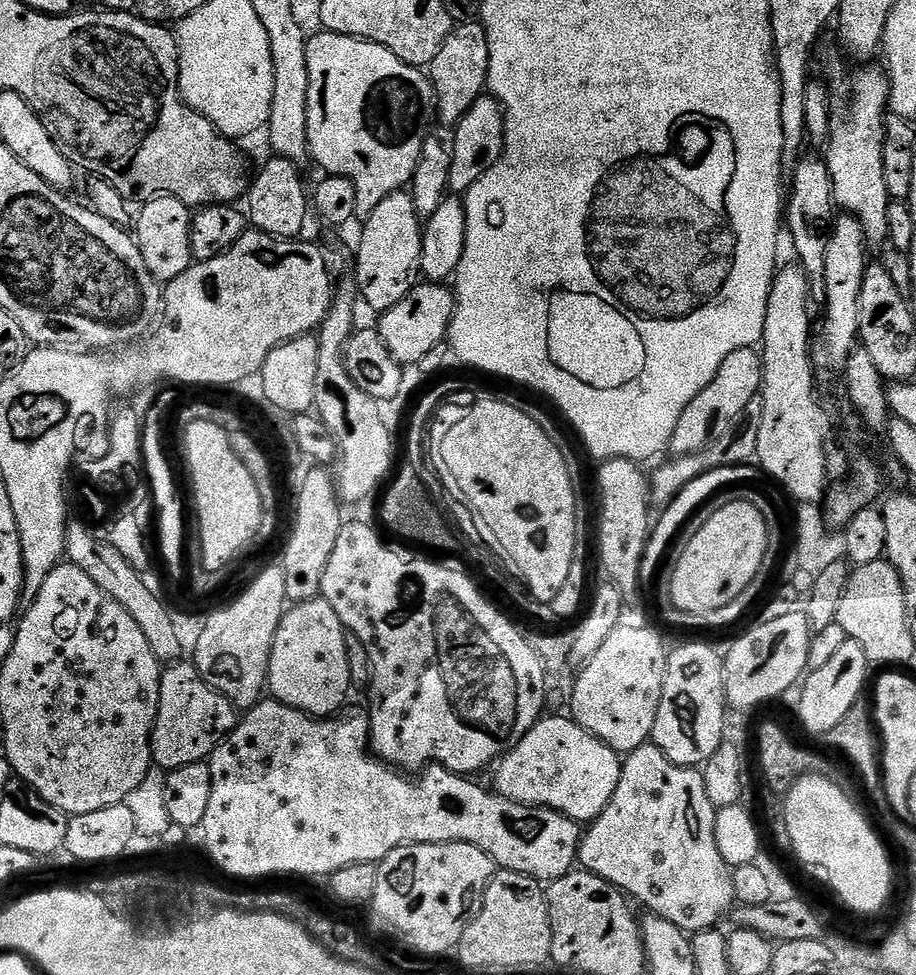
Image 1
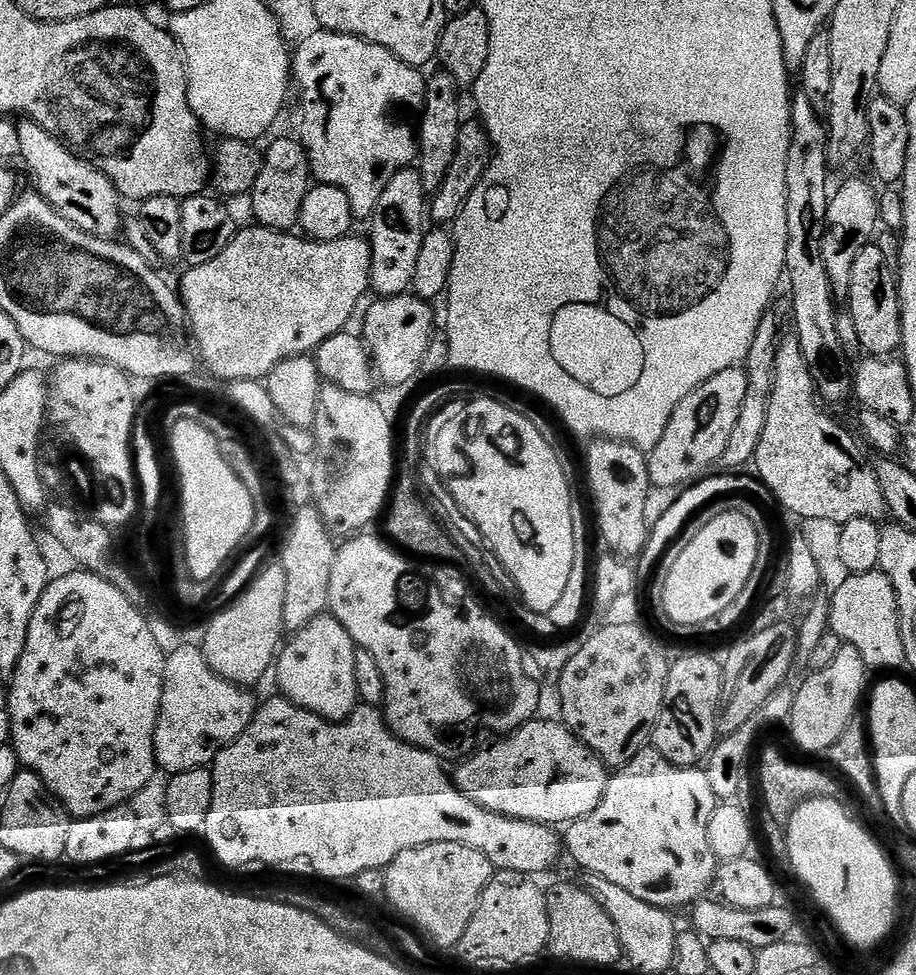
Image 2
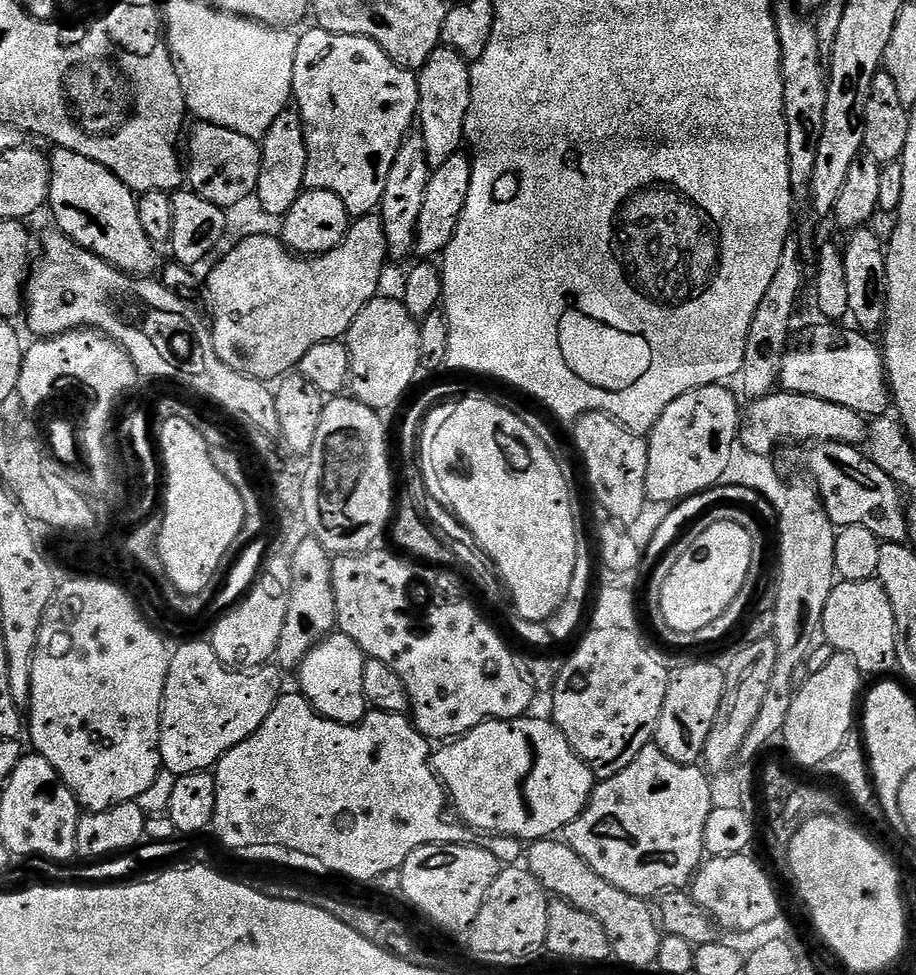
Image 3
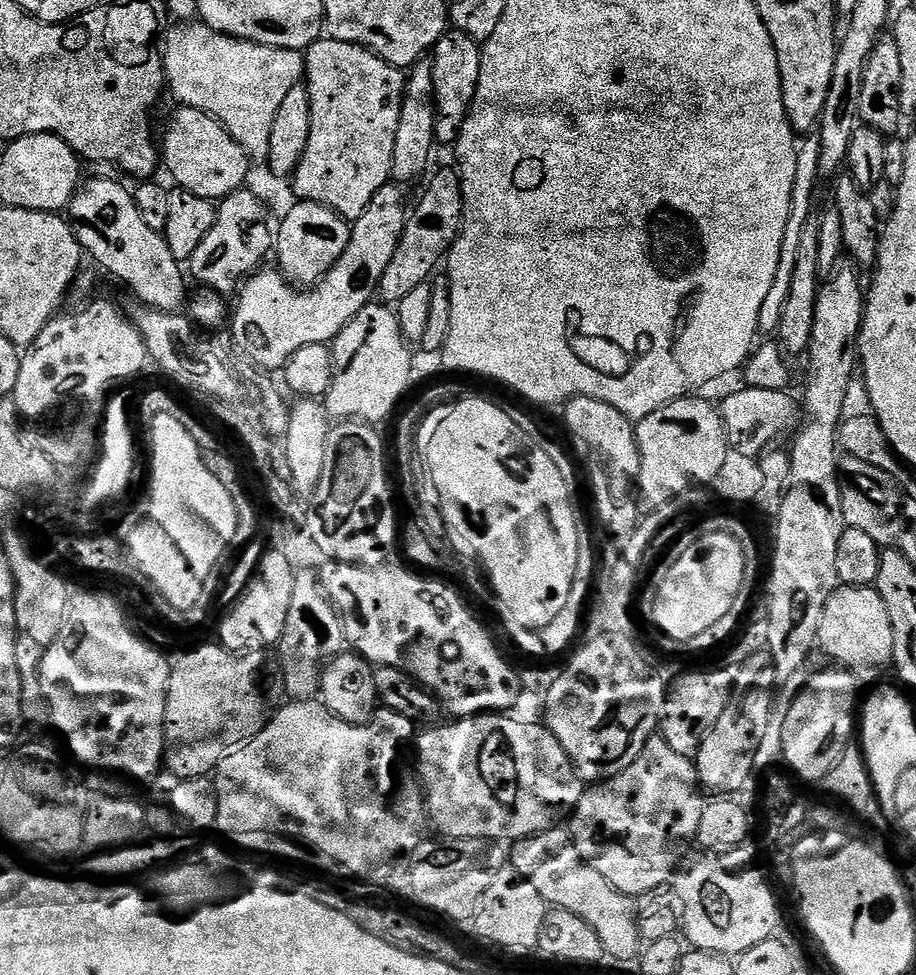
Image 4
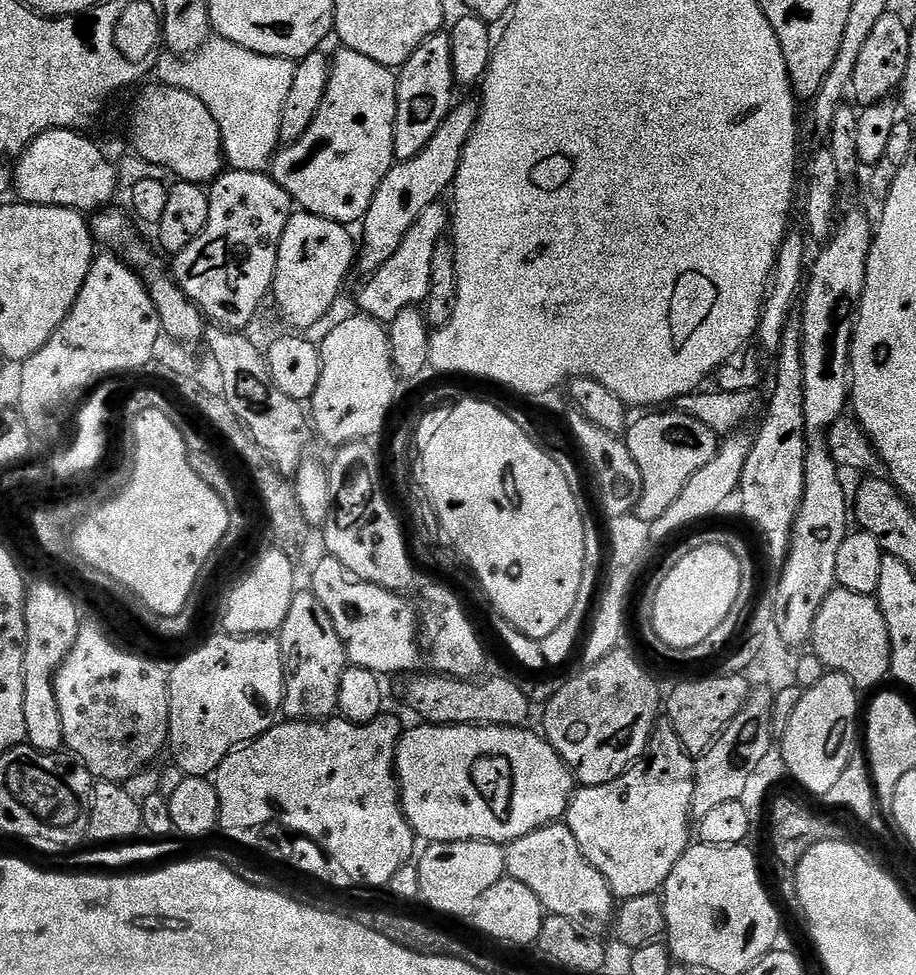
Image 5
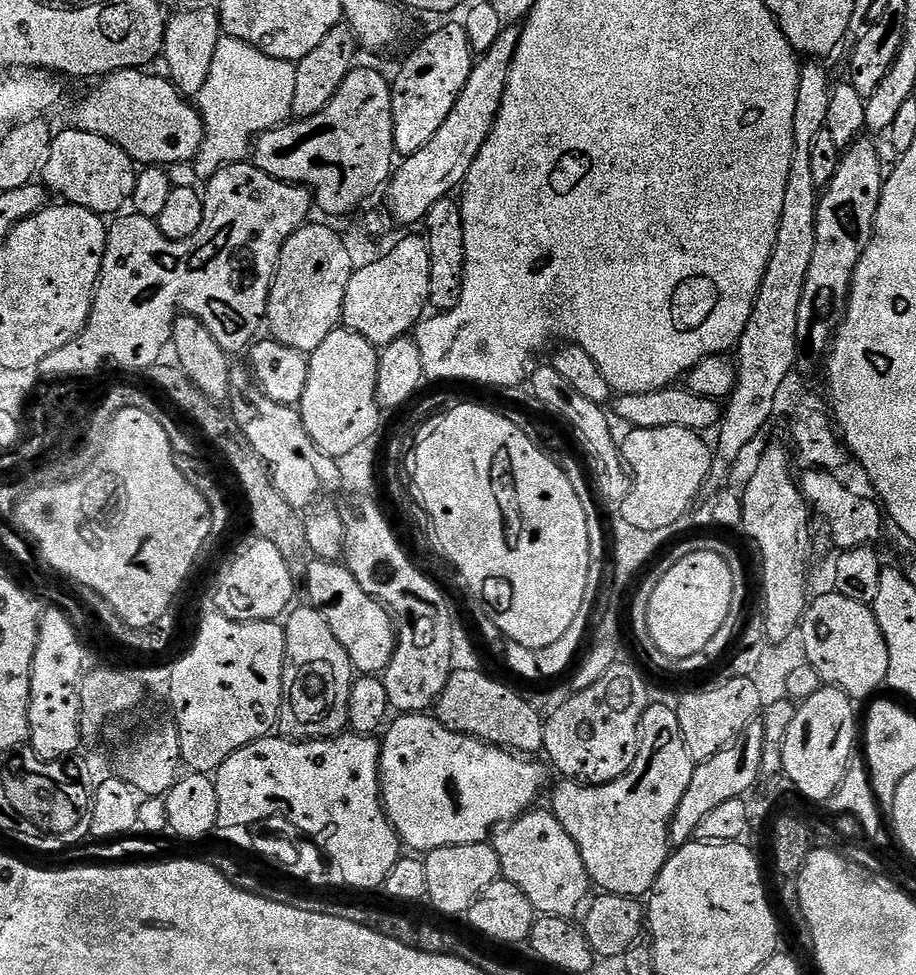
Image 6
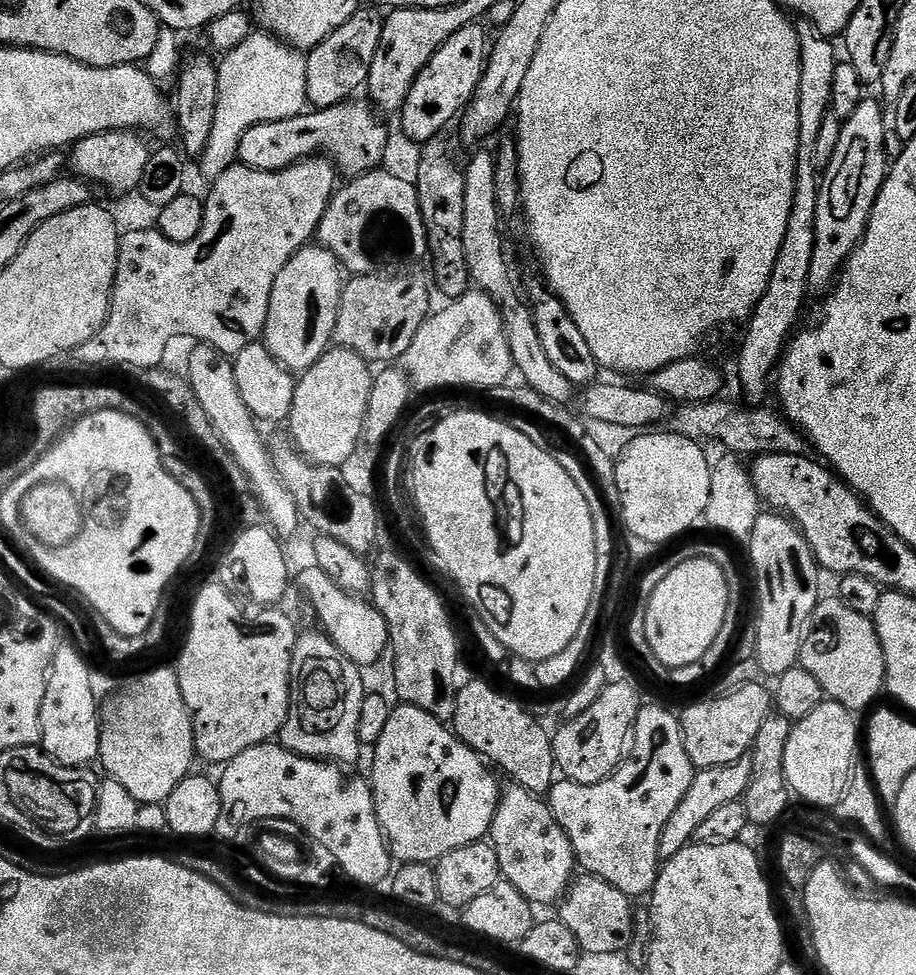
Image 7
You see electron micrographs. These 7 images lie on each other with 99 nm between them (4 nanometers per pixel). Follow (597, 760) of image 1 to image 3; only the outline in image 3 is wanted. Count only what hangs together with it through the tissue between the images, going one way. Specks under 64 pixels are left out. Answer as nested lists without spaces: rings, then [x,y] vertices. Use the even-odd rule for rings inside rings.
[[[548,718],[487,720],[485,724],[469,730],[465,736],[441,743],[430,759],[432,770],[440,779],[443,791],[448,793],[455,815],[477,833],[512,836],[521,842],[546,840],[563,833],[574,818],[583,814],[588,799],[592,797],[592,771],[586,762],[582,762],[582,758],[578,758],[570,742],[566,742],[566,738]]]

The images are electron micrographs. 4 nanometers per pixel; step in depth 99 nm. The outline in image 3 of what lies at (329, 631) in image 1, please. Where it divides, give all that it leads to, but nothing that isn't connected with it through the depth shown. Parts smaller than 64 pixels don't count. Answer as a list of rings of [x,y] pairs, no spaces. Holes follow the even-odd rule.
[[[337,630],[322,641],[301,662],[298,675],[300,685],[298,691],[310,703],[312,709],[327,720],[337,720],[339,724],[359,724],[370,709],[368,699],[362,690],[362,670],[365,654],[350,637]]]

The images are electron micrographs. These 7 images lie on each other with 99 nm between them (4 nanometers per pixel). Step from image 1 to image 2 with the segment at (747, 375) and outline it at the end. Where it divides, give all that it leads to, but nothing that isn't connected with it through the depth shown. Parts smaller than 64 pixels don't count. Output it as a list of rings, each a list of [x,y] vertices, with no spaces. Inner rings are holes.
[[[743,367],[727,368],[678,402],[678,410],[674,410],[670,422],[666,422],[666,430],[658,446],[654,446],[646,456],[651,487],[683,489],[699,481],[711,464],[719,465],[726,442],[730,442],[730,434],[734,434],[734,426],[738,426],[747,385],[748,376]]]

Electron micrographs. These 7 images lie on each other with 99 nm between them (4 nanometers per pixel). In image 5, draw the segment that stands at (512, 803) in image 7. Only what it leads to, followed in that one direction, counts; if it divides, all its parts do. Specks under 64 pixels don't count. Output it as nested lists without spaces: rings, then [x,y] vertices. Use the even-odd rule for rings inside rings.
[[[567,823],[547,824],[545,828],[535,828],[530,834],[511,840],[504,848],[504,871],[518,882],[523,882],[538,897],[545,913],[581,925],[604,924],[613,919],[617,897],[613,896],[612,887],[606,878],[602,878],[600,871],[584,859]]]

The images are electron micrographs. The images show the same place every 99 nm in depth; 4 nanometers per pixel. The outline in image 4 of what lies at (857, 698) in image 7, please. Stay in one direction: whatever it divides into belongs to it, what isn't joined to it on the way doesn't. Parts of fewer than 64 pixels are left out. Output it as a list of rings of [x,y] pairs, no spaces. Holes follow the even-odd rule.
[[[840,586],[834,594],[830,594],[830,602],[826,602],[826,610],[822,610],[822,623],[818,625],[818,648],[825,652],[829,661],[835,662],[841,669],[851,672],[857,678],[872,676],[875,672],[882,671],[887,664],[889,667],[893,663],[894,630],[890,626],[890,610],[886,610],[886,602],[882,602],[875,587]]]

